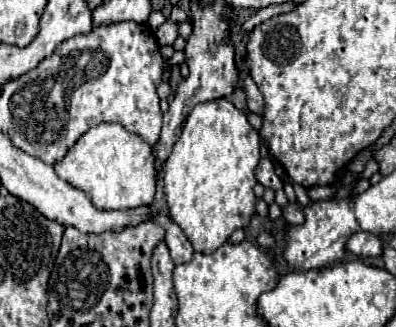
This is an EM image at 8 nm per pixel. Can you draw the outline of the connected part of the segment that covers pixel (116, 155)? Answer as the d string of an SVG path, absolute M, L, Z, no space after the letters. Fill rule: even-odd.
M99 124L89 128L67 156L55 164L55 172L87 192L93 204L101 210L129 210L145 204L153 204L155 194L155 160L153 146L141 136L129 132L121 124Z

